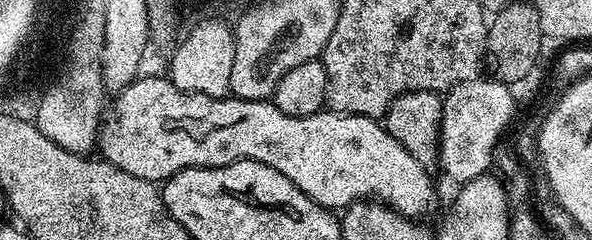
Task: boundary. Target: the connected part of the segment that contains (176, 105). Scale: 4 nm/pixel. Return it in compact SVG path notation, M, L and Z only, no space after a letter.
M139 76L130 82L120 91L117 91L114 107L109 107L108 113L101 119L100 129L98 132L97 149L102 149L101 157L105 161L111 162L116 168L120 168L124 172L128 172L132 176L140 176L144 180L155 184L165 183L167 178L171 178L176 172L186 170L189 166L227 166L233 162L239 162L247 158L253 162L260 164L268 164L268 168L276 168L276 172L280 172L280 176L288 176L288 180L292 180L292 184L296 184L296 188L300 188L300 192L304 192L304 196L308 196L312 200L316 200L316 204L326 207L327 210L341 212L347 206L354 202L363 200L377 200L383 202L386 206L391 206L398 214L402 214L406 218L415 220L425 219L425 214L434 206L438 194L434 191L434 182L430 179L431 171L420 165L416 160L412 160L412 156L408 152L408 148L404 148L404 144L400 144L400 140L396 140L386 130L385 125L379 119L369 118L368 116L360 116L359 114L336 114L333 110L326 108L312 116L288 116L284 112L280 112L280 108L274 106L273 101L263 100L244 100L243 98L235 98L227 96L224 98L213 98L212 96L204 96L203 94L188 94L185 90L176 88L170 83L169 77L162 78L145 78Z

